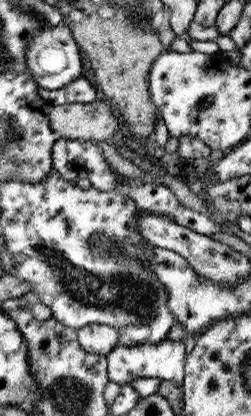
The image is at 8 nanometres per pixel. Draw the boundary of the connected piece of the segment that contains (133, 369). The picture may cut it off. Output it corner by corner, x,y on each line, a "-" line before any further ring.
171,339
159,340
155,343
138,343
137,345
131,347
123,347
118,345
113,348
106,356
106,374
110,382
118,384
120,387
122,385
131,384
133,380
137,378
159,378
162,381
172,381
178,383
180,388
183,382
183,364
185,361
184,345
180,341
174,341

